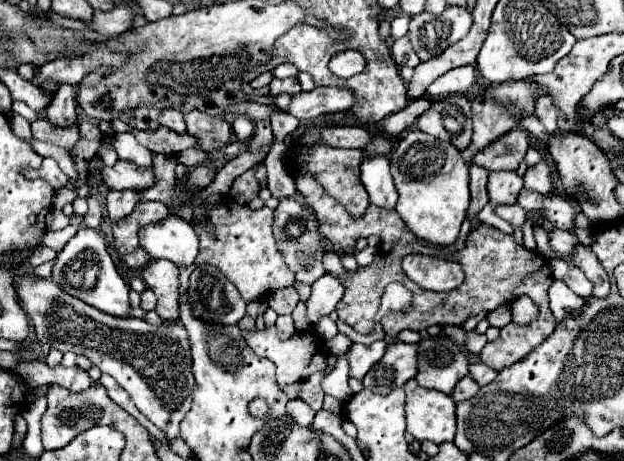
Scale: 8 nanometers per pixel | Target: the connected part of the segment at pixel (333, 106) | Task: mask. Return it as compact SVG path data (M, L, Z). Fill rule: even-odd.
M314 88L312 92L300 92L292 96L292 102L286 112L294 114L300 120L312 122L324 114L336 114L350 110L354 104L354 96L350 90L344 88Z

